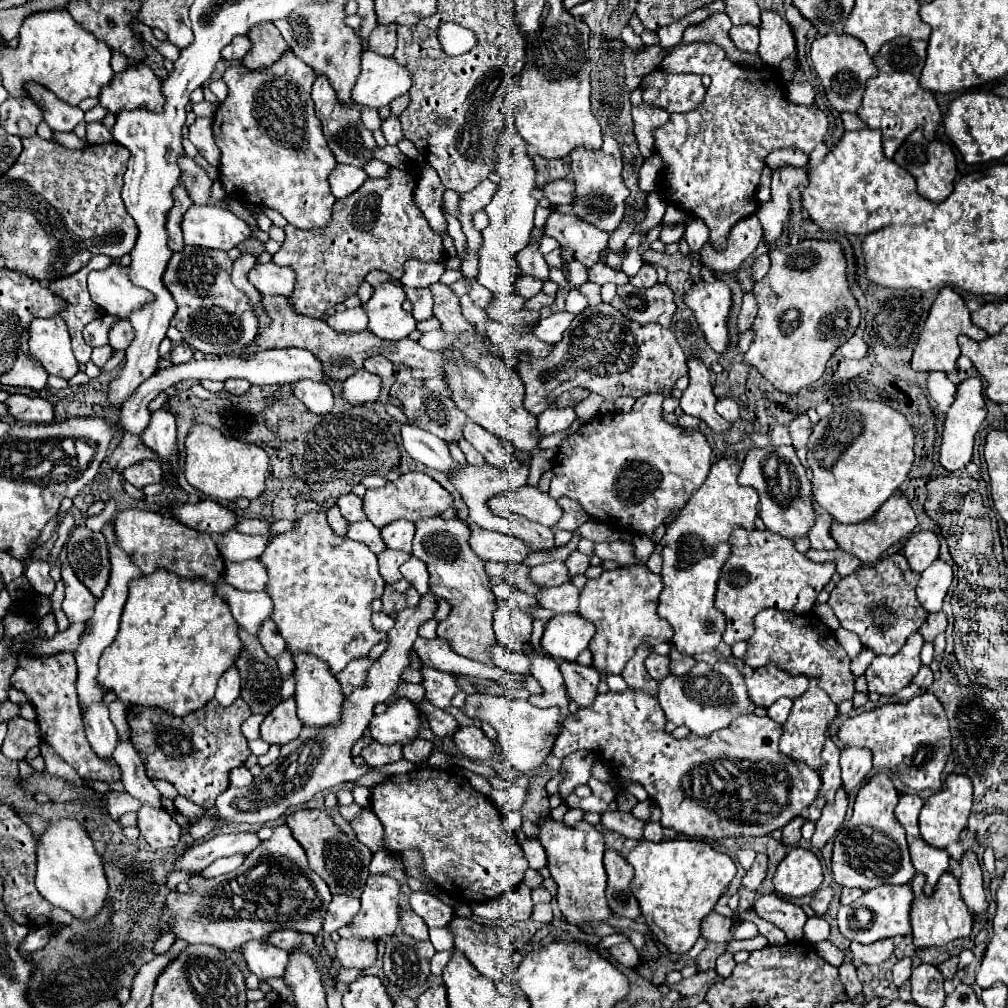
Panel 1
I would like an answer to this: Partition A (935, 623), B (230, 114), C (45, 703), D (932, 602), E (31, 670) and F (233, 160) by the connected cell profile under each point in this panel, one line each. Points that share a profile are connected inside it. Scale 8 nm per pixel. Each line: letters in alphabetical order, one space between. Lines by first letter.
A
B F
C E
D

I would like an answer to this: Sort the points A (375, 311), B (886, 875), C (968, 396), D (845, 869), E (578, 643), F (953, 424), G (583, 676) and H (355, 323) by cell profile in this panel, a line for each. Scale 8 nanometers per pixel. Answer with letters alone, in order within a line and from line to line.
A
B D
C F
E
G
H

